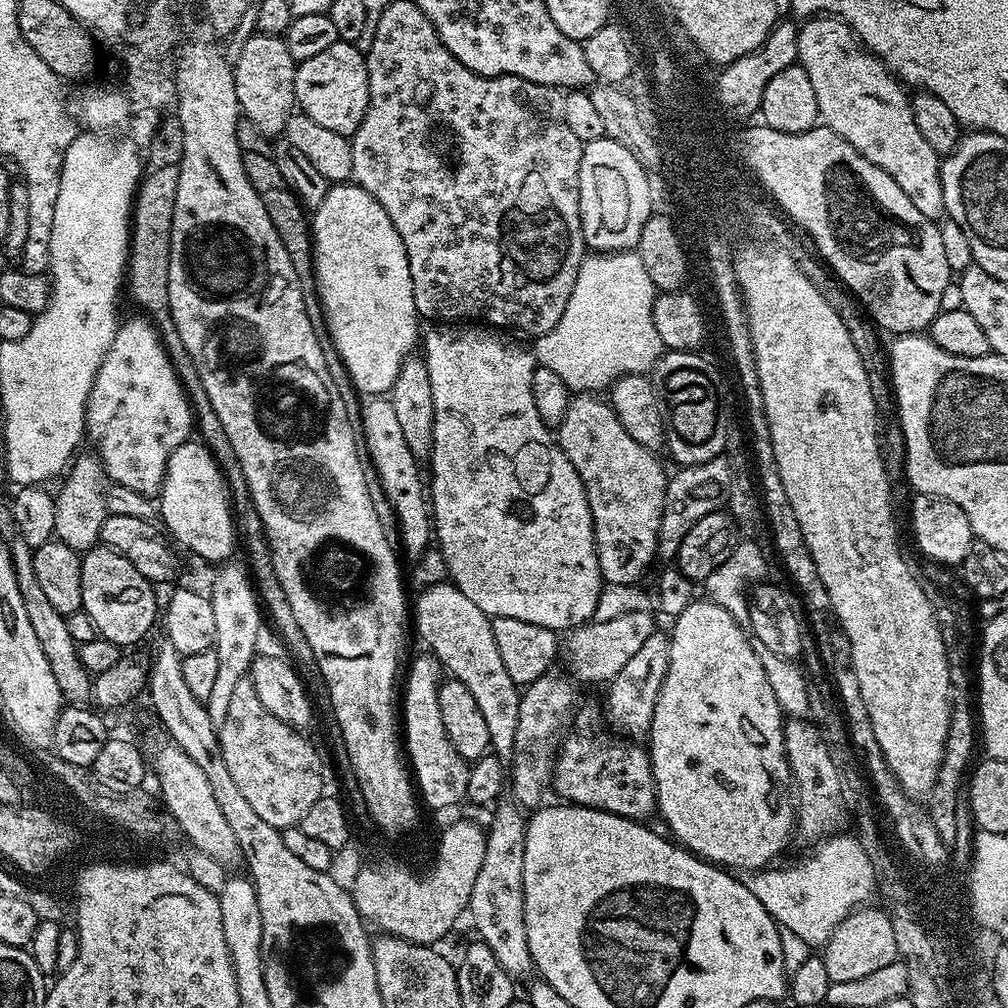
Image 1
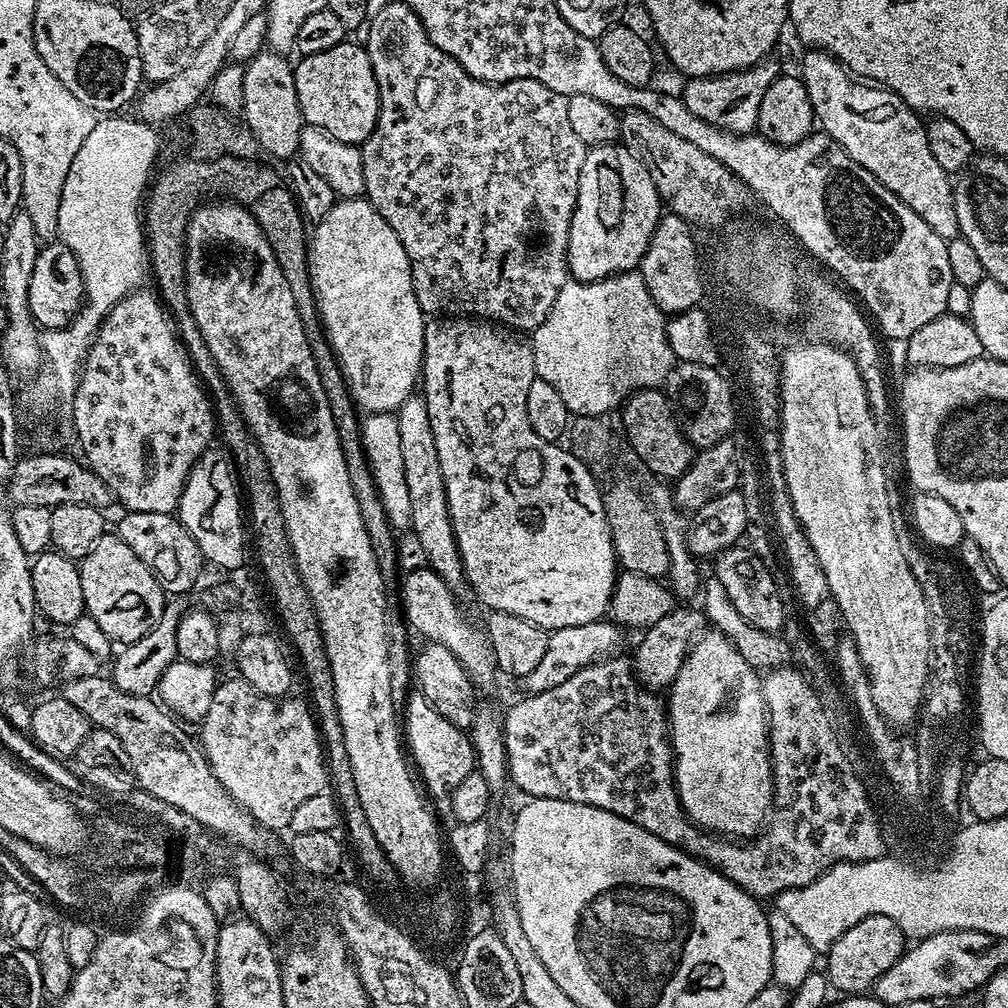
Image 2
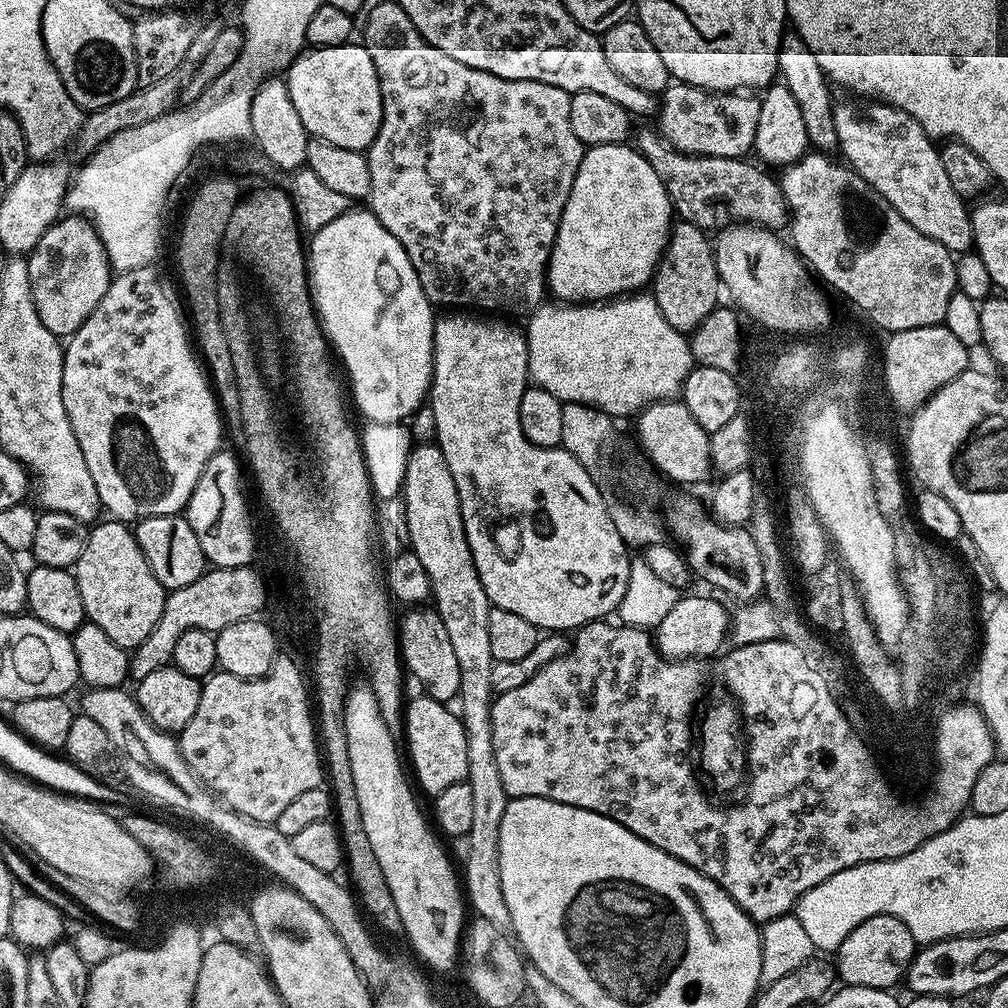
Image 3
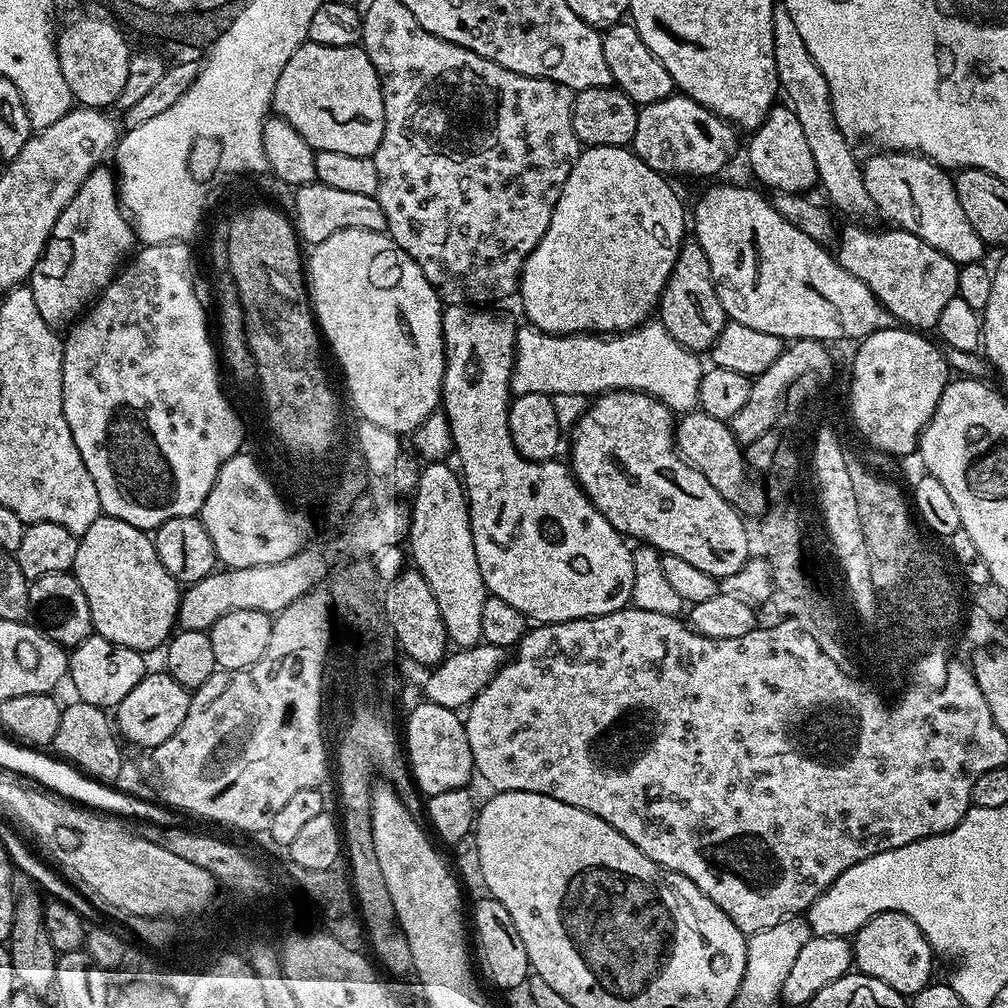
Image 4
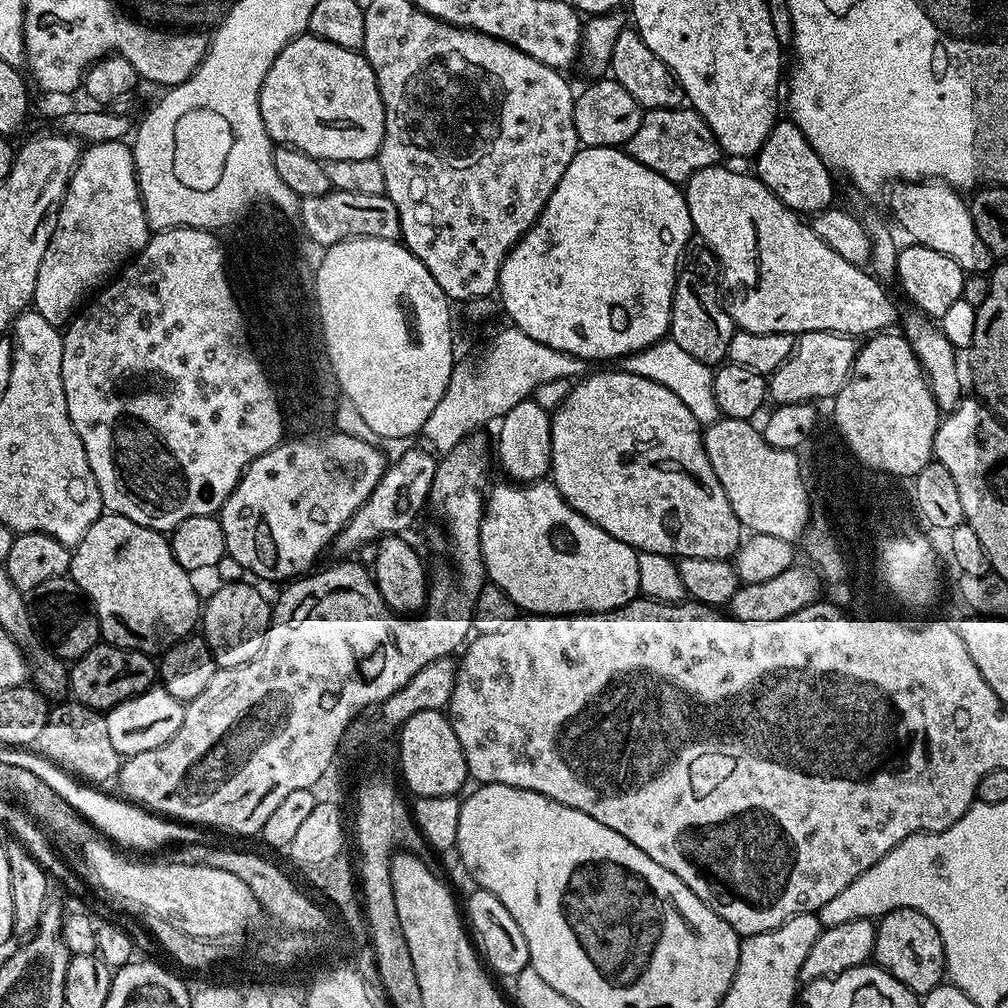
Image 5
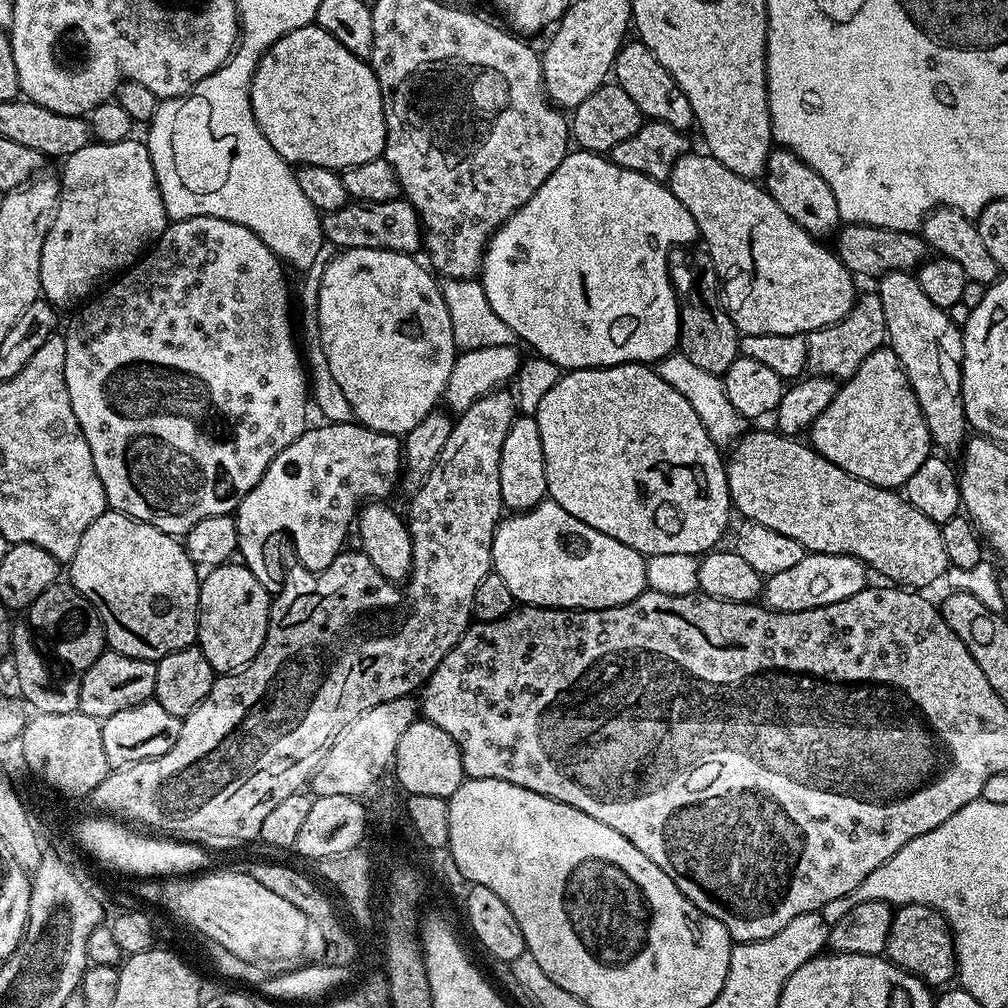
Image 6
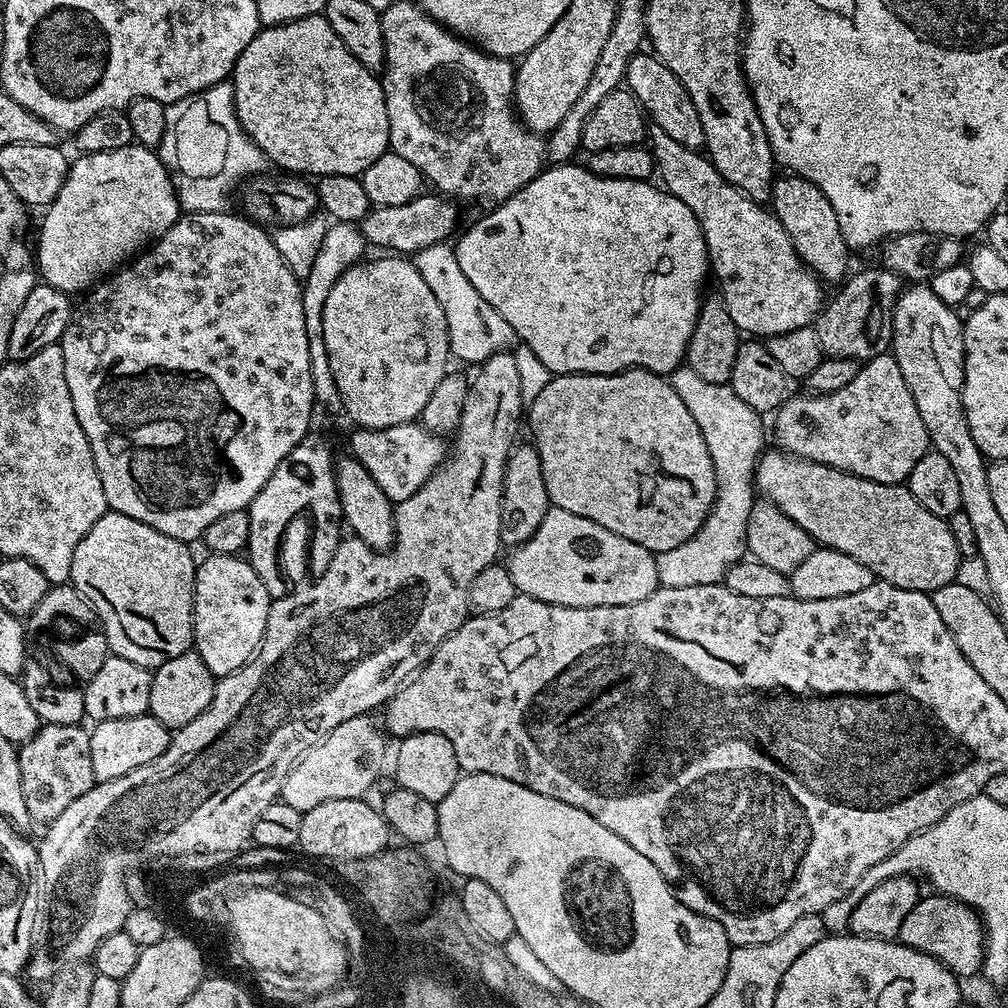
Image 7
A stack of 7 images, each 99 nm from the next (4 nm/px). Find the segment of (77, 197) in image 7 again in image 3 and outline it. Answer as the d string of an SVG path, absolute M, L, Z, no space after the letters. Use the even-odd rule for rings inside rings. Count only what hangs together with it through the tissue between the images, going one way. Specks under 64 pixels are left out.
M76 214L63 217L65 224L80 240L67 240L64 236L49 234L38 242L38 246L27 257L30 270L30 286L34 290L34 306L42 326L58 338L73 336L82 322L94 314L94 306L102 302L102 294L110 286L114 269L104 252L104 243L100 240L91 220Z

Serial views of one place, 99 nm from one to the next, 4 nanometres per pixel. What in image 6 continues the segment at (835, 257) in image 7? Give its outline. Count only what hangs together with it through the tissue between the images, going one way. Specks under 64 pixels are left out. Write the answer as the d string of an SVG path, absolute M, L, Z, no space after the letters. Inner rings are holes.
M773 147L768 156L768 165L764 167L762 184L768 189L774 202L778 202L778 206L782 206L782 210L786 210L786 214L790 214L790 218L794 218L794 222L798 222L798 226L802 226L802 230L806 230L811 236L828 238L841 227L838 202L834 202L834 193L830 191L830 186L826 186L826 178L822 178L818 170L806 166L806 162L802 162L802 158L798 158L798 154L794 154L789 148Z

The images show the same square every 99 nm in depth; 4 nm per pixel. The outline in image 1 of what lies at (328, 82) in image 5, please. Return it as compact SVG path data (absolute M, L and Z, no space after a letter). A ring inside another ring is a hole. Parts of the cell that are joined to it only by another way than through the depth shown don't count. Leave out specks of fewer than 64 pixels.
M339 39L334 46L320 51L314 58L299 61L294 74L294 94L299 111L303 115L314 118L318 126L326 126L326 130L334 130L334 134L351 137L358 130L362 118L368 109L370 86L368 85L368 62L363 51L360 52L355 43Z

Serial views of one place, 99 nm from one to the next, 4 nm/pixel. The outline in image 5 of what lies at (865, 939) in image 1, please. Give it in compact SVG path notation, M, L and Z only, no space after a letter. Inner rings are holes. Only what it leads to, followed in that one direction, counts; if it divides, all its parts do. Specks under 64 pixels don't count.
M895 908L879 917L872 954L879 967L886 968L891 976L898 978L898 982L902 982L909 990L917 994L934 990L946 976L942 938L939 937L933 922L916 909Z

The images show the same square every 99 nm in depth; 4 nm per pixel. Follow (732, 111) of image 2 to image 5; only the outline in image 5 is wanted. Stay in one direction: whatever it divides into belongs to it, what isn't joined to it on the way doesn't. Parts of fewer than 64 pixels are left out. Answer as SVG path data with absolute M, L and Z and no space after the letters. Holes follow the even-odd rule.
M691 107L653 108L644 112L642 122L626 145L626 151L642 166L662 174L670 183L680 186L698 170L721 163L722 153L710 126Z

